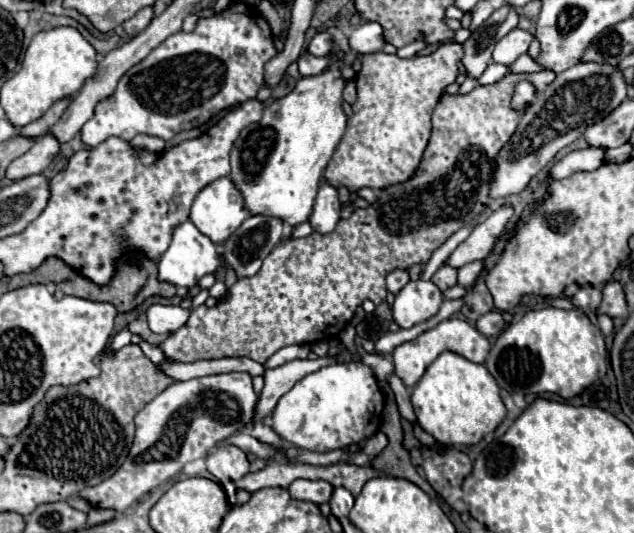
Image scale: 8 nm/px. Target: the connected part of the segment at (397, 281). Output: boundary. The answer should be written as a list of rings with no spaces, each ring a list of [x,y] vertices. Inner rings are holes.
[[[396,269],[396,271],[392,271],[390,275],[388,275],[388,279],[386,279],[386,287],[388,287],[388,291],[392,293],[392,295],[396,295],[406,283],[410,281],[410,277],[408,277],[408,271],[402,271],[402,269]]]

